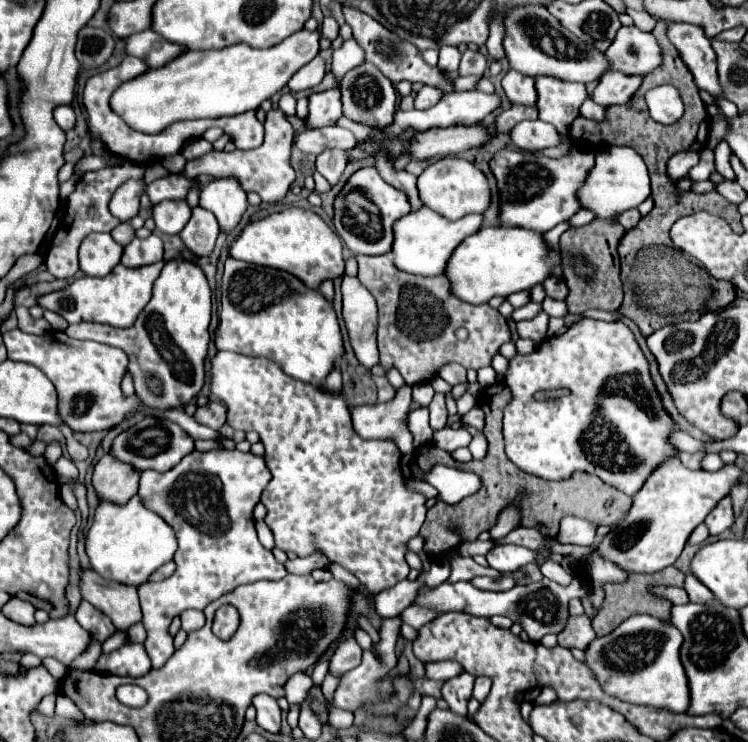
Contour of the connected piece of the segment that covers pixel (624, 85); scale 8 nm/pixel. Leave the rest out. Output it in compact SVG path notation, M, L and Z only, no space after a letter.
M608 72L598 80L598 86L590 94L590 98L608 108L614 104L626 104L634 92L640 88L642 76L626 76L622 72Z

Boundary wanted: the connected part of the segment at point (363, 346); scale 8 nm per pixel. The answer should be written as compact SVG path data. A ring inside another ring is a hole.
M344 276L342 280L342 316L358 362L366 370L372 370L380 364L376 346L376 300L356 278L350 276Z

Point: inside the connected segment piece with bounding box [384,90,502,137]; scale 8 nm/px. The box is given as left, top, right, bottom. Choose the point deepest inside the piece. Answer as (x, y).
(459, 107)

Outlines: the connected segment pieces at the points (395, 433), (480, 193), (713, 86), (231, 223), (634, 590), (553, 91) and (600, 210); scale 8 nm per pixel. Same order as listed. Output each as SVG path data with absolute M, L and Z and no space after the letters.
M404 384L396 398L386 404L362 404L352 408L354 430L366 440L392 440L402 454L414 450L412 434L406 426L412 402L412 386Z
M442 158L438 162L432 162L418 178L418 190L420 190L420 198L422 202L436 210L438 214L456 220L460 216L472 214L472 212L486 212L486 208L490 206L492 200L492 192L488 186L488 178L468 160L464 158Z
M668 22L668 38L694 74L698 88L710 92L712 96L722 96L716 72L716 52L710 46L710 38L704 36L704 30L694 24Z
M220 178L202 186L200 206L204 206L208 212L214 212L220 230L230 234L246 212L248 202L244 190L234 178Z
M668 566L656 574L630 574L626 582L618 584L618 588L610 588L610 584L604 584L602 590L604 590L604 602L600 606L600 612L598 616L592 620L592 626L596 630L596 636L606 636L608 632L612 632L614 628L618 628L628 616L636 614L636 612L642 612L642 614L652 614L656 618L662 618L662 620L670 620L670 608L672 608L672 602L664 600L664 598L658 598L658 596L652 596L652 592L648 590L648 586L682 586L684 584L684 574L676 568L676 566Z
M536 76L536 108L540 120L556 126L560 134L568 134L572 120L578 116L580 104L586 100L584 84L556 80L552 76Z
M606 146L606 150L598 150L596 166L588 174L586 184L580 188L578 196L584 208L594 210L598 218L606 220L612 220L624 210L636 208L650 196L650 178L642 156L628 146Z

